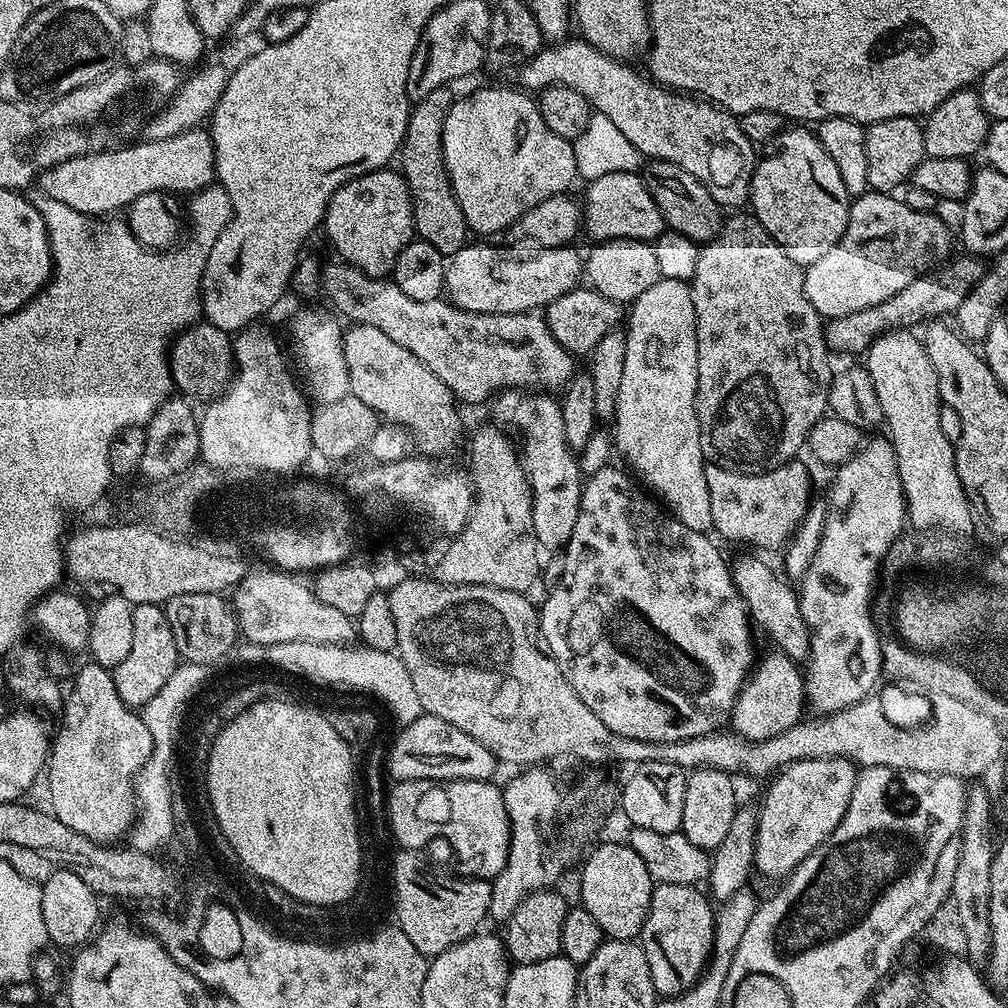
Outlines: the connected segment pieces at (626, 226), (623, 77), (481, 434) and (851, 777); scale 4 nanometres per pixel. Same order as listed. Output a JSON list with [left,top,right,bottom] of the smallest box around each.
[[582,172,666,242],[518,38,758,209],[435,427,542,593],[755,756,857,882]]

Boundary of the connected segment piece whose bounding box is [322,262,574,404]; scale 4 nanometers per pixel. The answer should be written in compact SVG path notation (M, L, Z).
M325 263L322 292L352 324L375 326L386 338L406 346L452 391L457 401L480 404L501 390L563 389L574 375L574 357L550 334L548 321L535 311L484 314L455 308L447 299L418 302L406 298L388 278L373 278L350 264Z

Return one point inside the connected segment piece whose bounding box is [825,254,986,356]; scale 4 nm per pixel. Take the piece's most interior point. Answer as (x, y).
(938, 293)

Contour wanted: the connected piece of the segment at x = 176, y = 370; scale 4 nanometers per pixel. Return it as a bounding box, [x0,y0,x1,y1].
[168,322,233,402]

